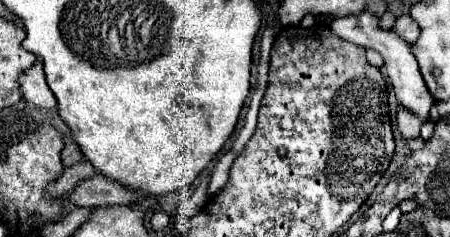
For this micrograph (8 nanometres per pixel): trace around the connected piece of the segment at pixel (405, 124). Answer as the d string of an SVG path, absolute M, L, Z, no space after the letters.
M398 108L396 124L398 124L398 132L400 132L400 136L402 136L404 140L420 136L420 126L422 126L422 122L416 120L416 116L412 116L410 112L404 112L404 108Z

